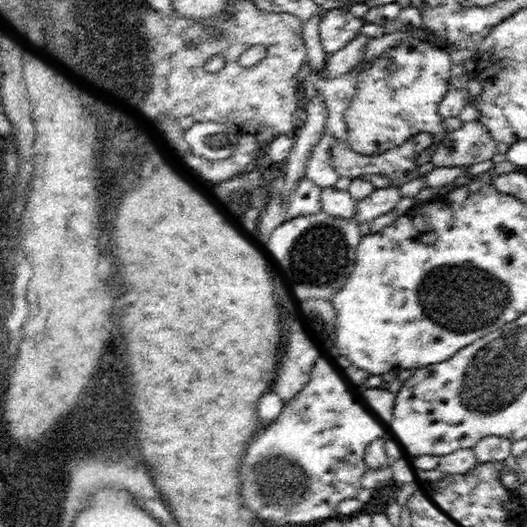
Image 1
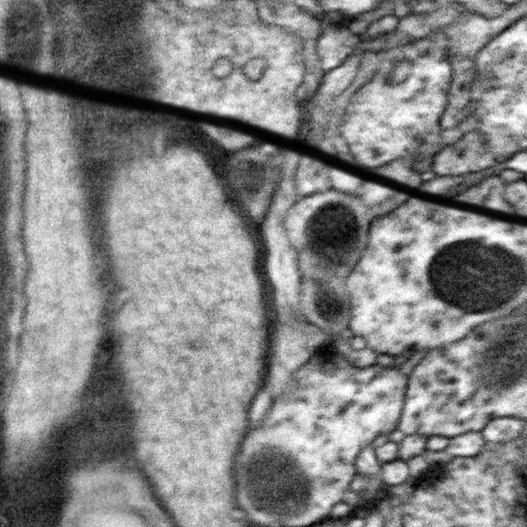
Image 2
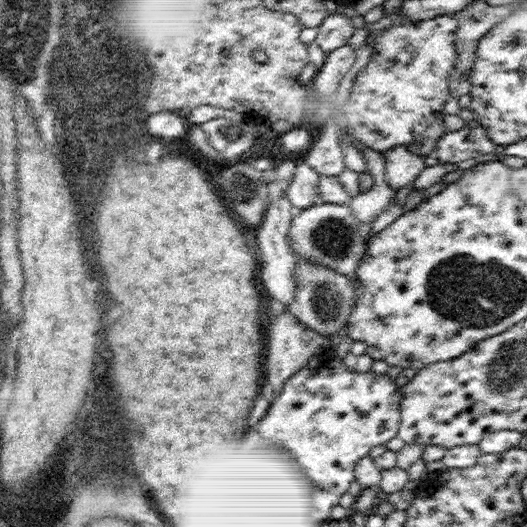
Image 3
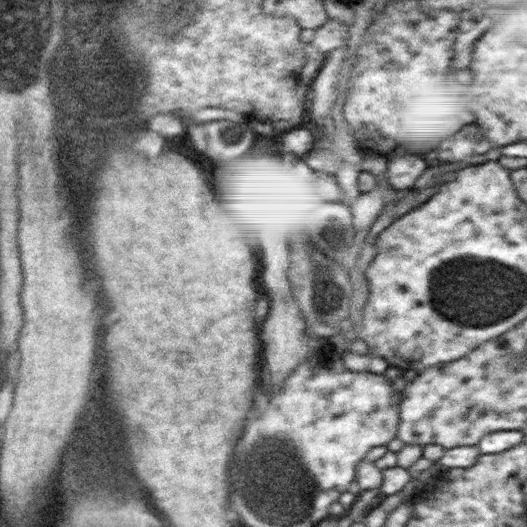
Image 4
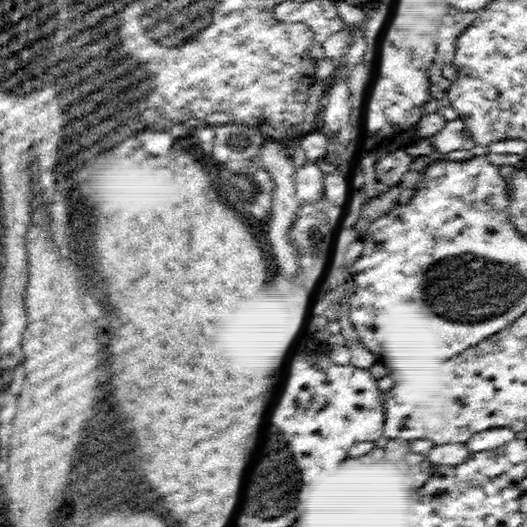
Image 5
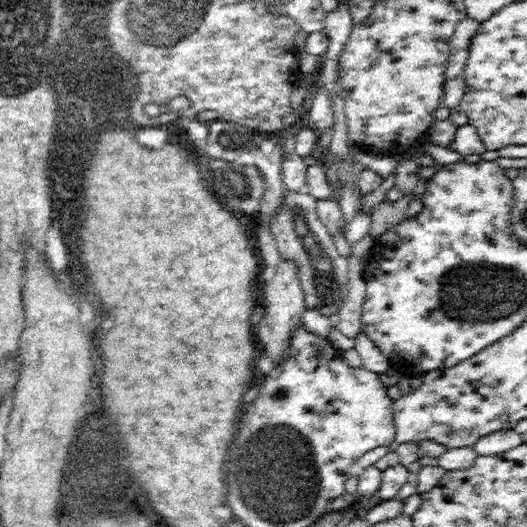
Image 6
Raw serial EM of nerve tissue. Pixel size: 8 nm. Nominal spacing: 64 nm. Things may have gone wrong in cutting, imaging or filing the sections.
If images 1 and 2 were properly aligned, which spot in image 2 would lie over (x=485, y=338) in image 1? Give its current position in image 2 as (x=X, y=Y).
(x=497, y=315)

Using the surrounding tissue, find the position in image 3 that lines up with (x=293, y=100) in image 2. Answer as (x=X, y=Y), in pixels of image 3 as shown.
(x=299, y=80)

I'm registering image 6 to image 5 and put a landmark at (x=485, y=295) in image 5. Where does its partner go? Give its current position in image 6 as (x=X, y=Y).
(x=493, y=298)

